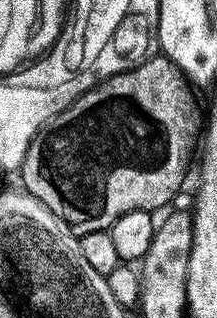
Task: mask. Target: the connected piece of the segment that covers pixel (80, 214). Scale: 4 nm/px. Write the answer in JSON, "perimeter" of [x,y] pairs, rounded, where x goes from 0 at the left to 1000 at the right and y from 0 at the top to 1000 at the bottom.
{"perimeter":[[[728,167],[705,179],[677,179],[636,201],[604,211],[594,223],[562,223],[507,248],[479,248],[424,283],[396,286],[364,311],[346,311],[323,333],[295,340],[272,362],[244,362],[217,387],[175,409],[120,487],[97,491],[101,575],[115,610],[166,619],[258,682],[276,682],[323,714],[336,714],[359,739],[401,739],[429,726],[502,726],[539,689],[571,682],[571,670],[613,664],[724,667],[724,651],[783,638],[802,610],[839,588],[857,563],[857,522],[876,513],[876,484],[894,475],[894,434],[917,434],[922,387],[912,399],[912,324],[894,314],[894,286],[876,277],[880,252],[829,220],[793,189]]]}

